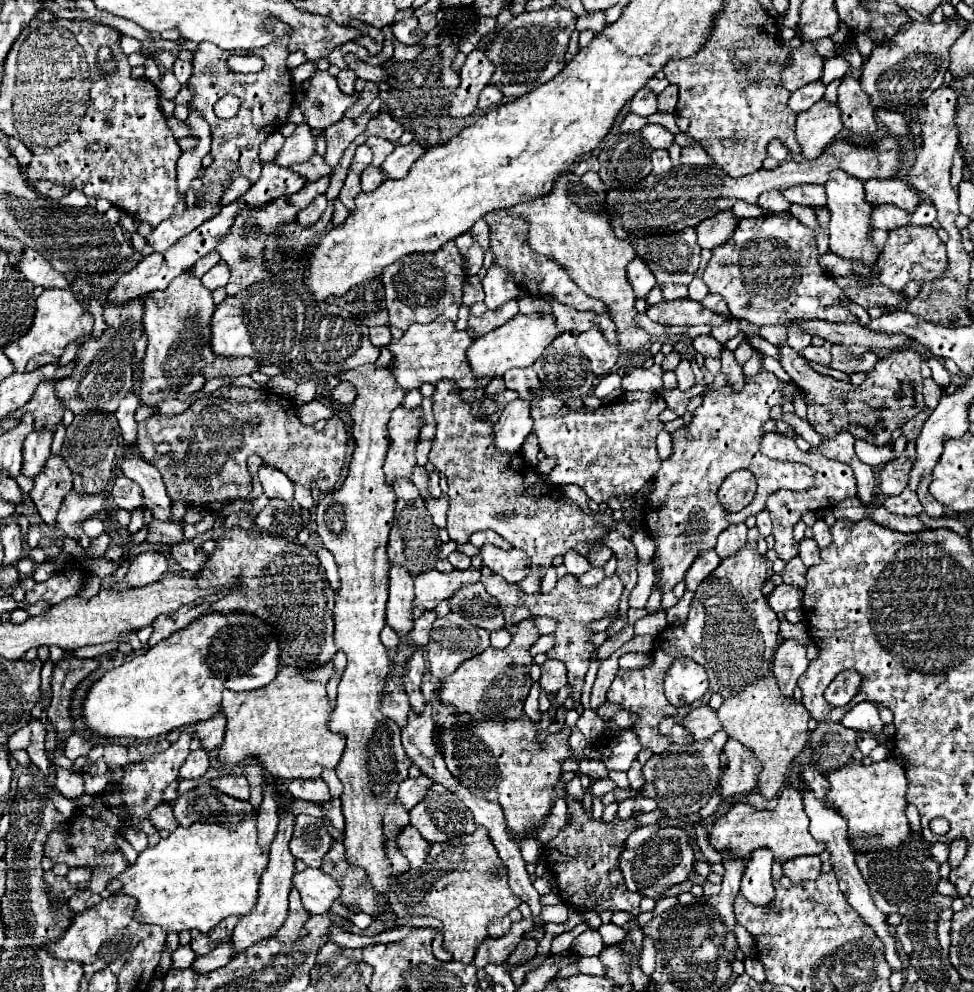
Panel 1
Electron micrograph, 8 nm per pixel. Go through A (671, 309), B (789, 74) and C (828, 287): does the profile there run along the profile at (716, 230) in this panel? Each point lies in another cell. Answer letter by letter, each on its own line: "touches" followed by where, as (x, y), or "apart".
A: apart
B: apart
C: touches (728, 237)

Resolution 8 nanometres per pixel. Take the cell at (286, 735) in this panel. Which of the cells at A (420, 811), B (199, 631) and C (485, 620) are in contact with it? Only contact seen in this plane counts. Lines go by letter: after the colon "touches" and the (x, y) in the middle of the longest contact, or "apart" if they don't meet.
A: apart
B: touches (246, 690)
C: apart

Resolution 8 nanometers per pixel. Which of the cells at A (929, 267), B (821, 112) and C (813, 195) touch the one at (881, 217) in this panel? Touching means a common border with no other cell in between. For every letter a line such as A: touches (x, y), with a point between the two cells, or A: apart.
A: touches (898, 227)
B: apart
C: apart

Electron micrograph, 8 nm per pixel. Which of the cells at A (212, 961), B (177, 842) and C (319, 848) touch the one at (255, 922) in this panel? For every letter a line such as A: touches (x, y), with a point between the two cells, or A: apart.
A: touches (233, 945)
B: touches (258, 885)
C: touches (291, 838)

